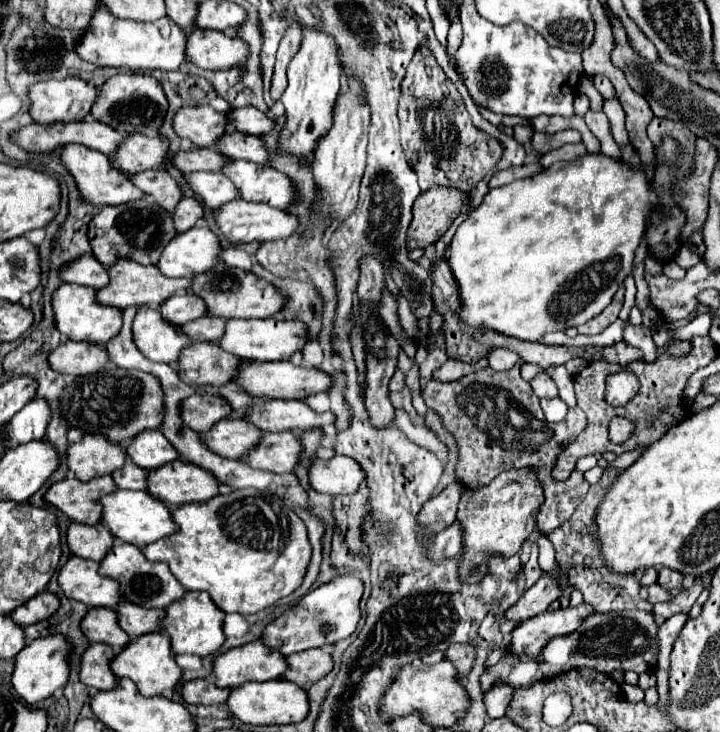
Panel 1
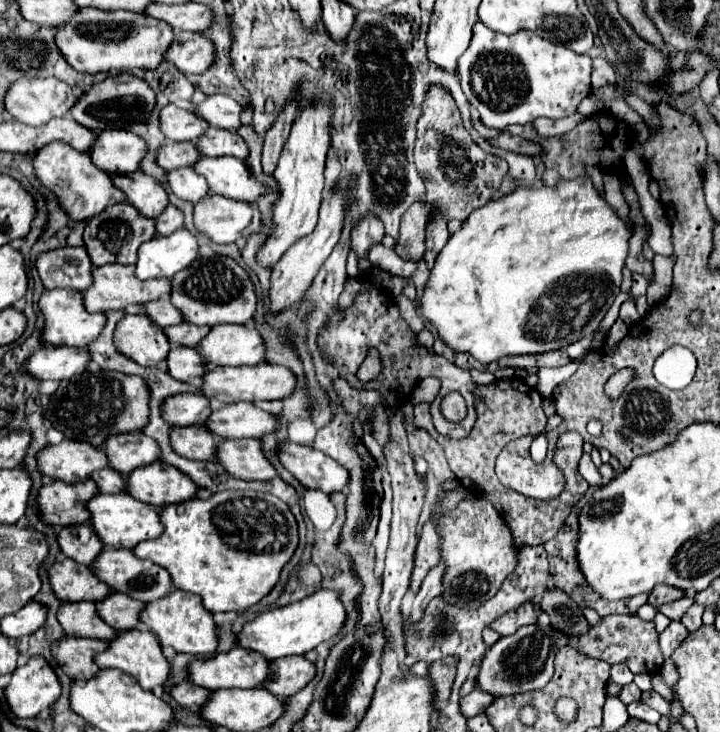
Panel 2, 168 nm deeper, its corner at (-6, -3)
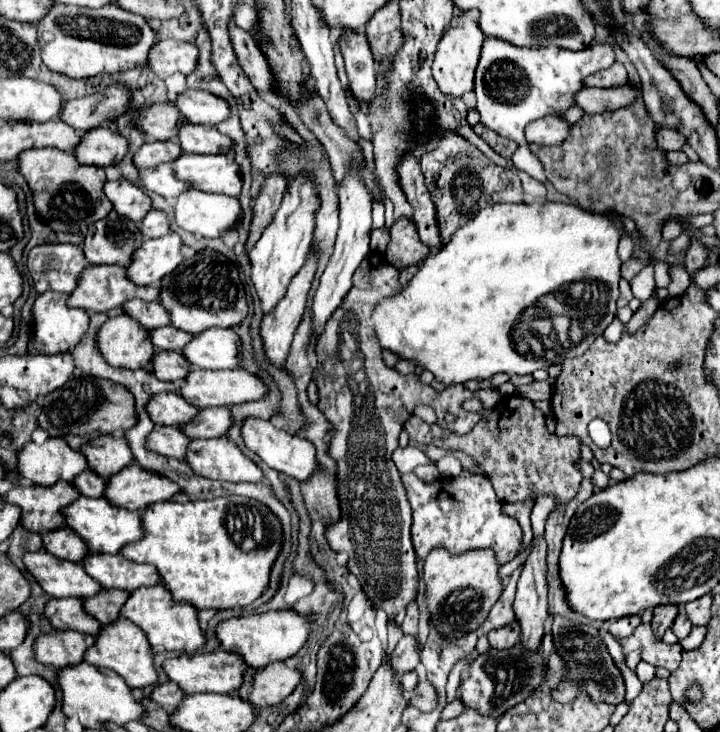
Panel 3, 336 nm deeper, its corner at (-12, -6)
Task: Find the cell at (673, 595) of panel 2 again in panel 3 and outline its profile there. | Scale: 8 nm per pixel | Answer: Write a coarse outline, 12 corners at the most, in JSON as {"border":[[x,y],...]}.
{"border":[[678,606],[654,608],[652,630],[658,640],[678,616]]}

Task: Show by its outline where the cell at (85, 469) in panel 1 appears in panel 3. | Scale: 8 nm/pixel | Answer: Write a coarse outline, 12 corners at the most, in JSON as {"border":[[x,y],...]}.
{"border":[[60,438],[28,442],[18,474],[36,486],[72,480],[86,458]]}

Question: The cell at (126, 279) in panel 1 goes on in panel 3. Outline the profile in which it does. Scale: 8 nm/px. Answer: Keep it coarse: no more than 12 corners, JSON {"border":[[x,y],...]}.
{"border":[[118,264],[86,266],[70,308],[108,312],[158,288],[136,286]]}

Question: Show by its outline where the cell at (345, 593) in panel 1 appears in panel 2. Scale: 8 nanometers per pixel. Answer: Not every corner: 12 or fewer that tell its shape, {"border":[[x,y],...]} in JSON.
{"border":[[318,589],[246,623],[238,645],[268,661],[334,639],[348,613]]}

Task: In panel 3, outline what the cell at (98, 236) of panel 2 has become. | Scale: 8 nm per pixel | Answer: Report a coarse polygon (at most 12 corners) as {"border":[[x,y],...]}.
{"border":[[112,210],[88,228],[90,264],[128,266],[138,226]]}

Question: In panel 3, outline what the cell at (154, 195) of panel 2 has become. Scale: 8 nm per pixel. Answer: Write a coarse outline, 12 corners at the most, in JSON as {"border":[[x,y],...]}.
{"border":[[124,178],[104,194],[120,216],[140,222],[152,210],[146,192]]}

